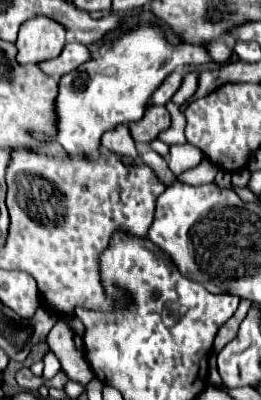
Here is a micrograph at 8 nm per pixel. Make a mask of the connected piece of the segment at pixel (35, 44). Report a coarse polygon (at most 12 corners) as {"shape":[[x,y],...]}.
{"shape":[[38,16],[20,26],[16,62],[56,58],[66,42],[58,22]]}

